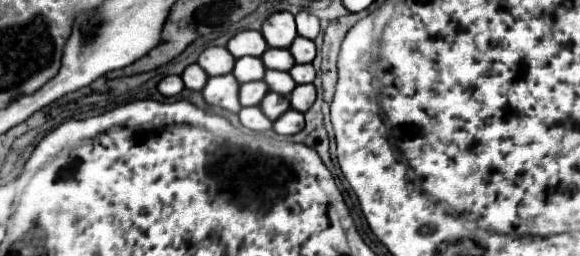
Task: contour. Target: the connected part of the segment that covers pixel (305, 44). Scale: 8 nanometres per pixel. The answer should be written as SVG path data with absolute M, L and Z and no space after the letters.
M297 37L289 47L297 63L311 63L315 59L315 43L305 37Z

